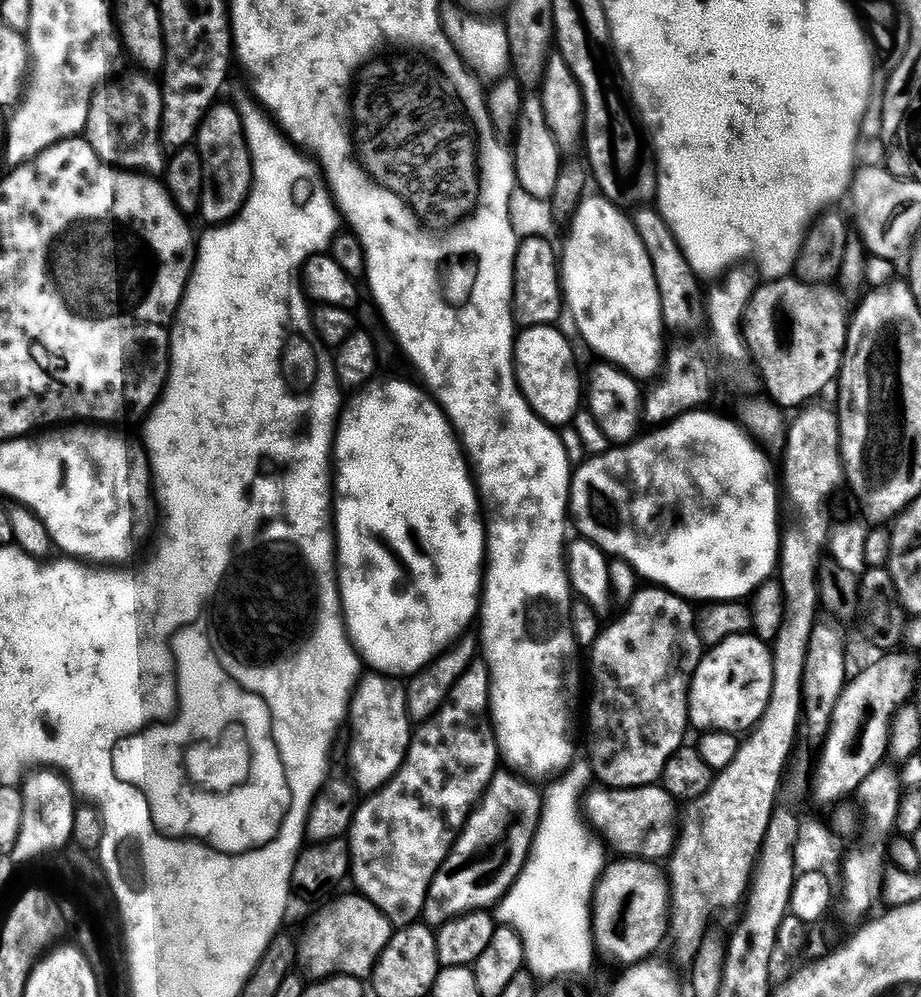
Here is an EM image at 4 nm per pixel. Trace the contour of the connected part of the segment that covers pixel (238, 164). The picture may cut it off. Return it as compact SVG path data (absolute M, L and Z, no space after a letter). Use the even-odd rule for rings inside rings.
M223 102L213 104L196 130L194 147L204 167L199 215L204 215L208 226L227 224L240 215L252 192L252 155L244 136L244 120L240 117L239 107L231 108Z

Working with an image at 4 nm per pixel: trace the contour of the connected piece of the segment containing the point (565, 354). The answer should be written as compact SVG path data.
M551 324L523 329L516 338L514 363L520 392L536 415L550 425L568 426L575 421L582 408L582 372L576 367L571 339L568 336L564 337L560 330Z

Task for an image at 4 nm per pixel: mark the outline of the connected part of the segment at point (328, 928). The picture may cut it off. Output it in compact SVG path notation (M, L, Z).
M353 894L328 904L308 924L298 944L298 956L304 959L304 972L313 981L328 976L371 977L382 950L392 941L393 926L365 896Z

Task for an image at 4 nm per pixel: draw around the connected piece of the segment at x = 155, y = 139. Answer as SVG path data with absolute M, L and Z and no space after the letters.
M137 71L113 84L104 82L96 89L88 115L86 139L90 146L94 146L98 158L115 168L141 174L160 174L166 167L166 154L162 149L160 134L164 94L161 85L157 81L155 84L151 75Z

